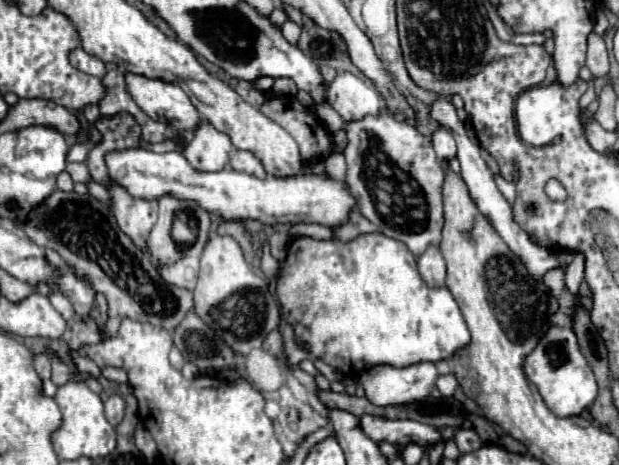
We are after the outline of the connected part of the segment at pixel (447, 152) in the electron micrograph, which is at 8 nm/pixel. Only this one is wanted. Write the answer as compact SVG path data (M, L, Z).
M438 127L434 133L432 133L432 147L438 155L438 161L450 161L454 155L456 155L456 141L452 137L450 131L446 131L446 127Z

